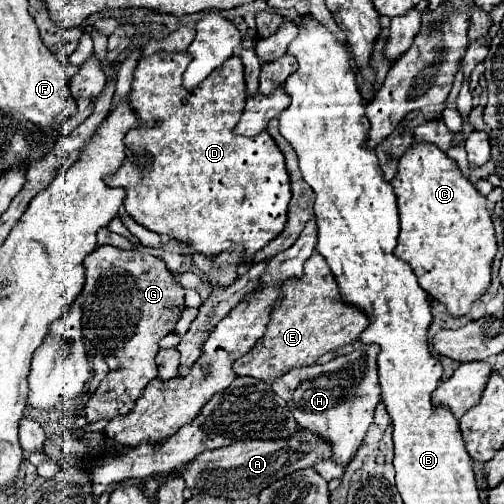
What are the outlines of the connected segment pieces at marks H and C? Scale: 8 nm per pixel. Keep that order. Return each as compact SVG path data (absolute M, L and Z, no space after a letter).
M362 345L348 355L332 359L330 363L294 367L272 381L274 393L286 401L298 425L324 437L332 445L332 459L340 465L346 465L354 457L372 423L374 407L380 399L380 383L376 375L378 353L380 347Z
M414 141L400 157L398 173L392 179L392 187L398 197L400 213L400 235L394 255L410 263L420 287L434 299L444 303L450 315L466 315L470 311L472 301L476 301L490 287L490 267L498 249L486 197L480 195L476 185L462 175L454 159L450 159L436 145L422 141Z

